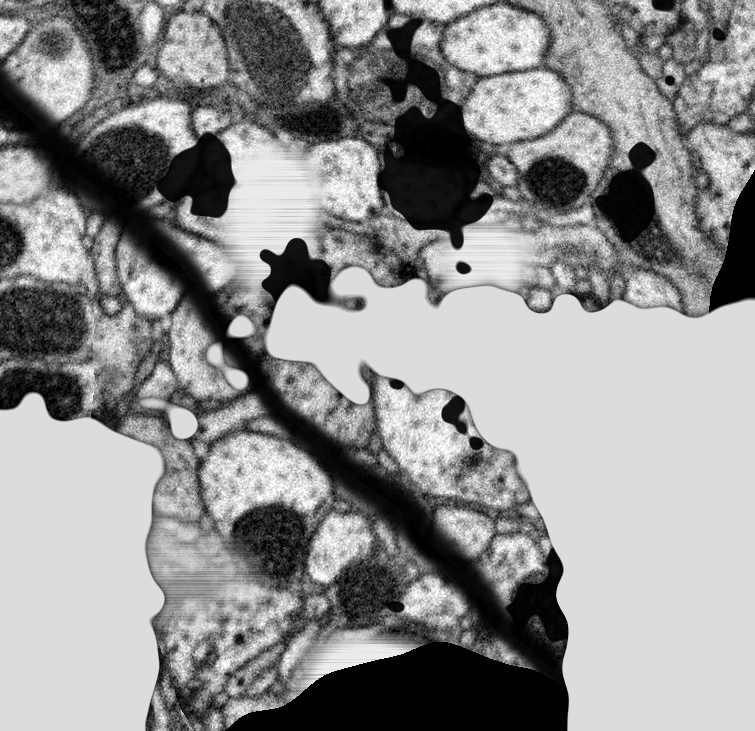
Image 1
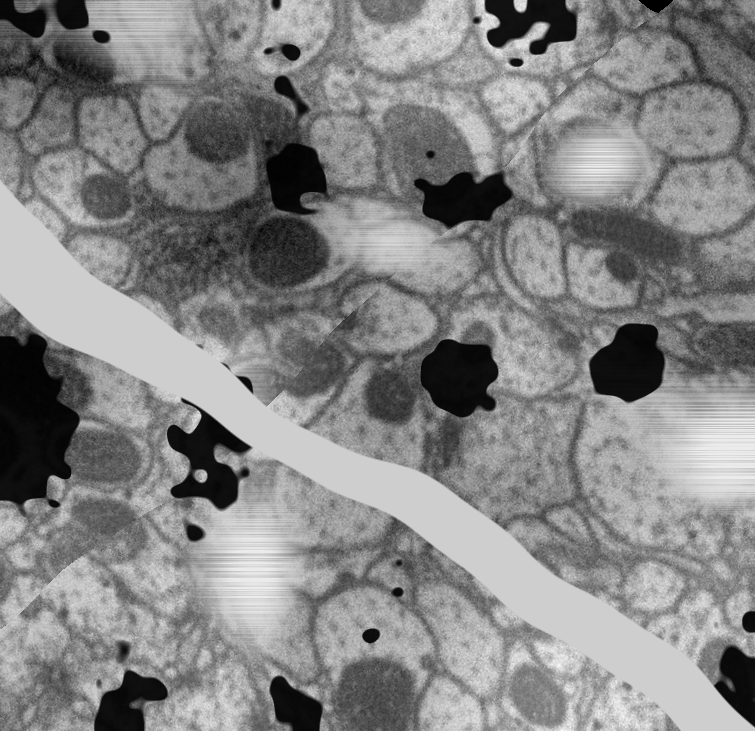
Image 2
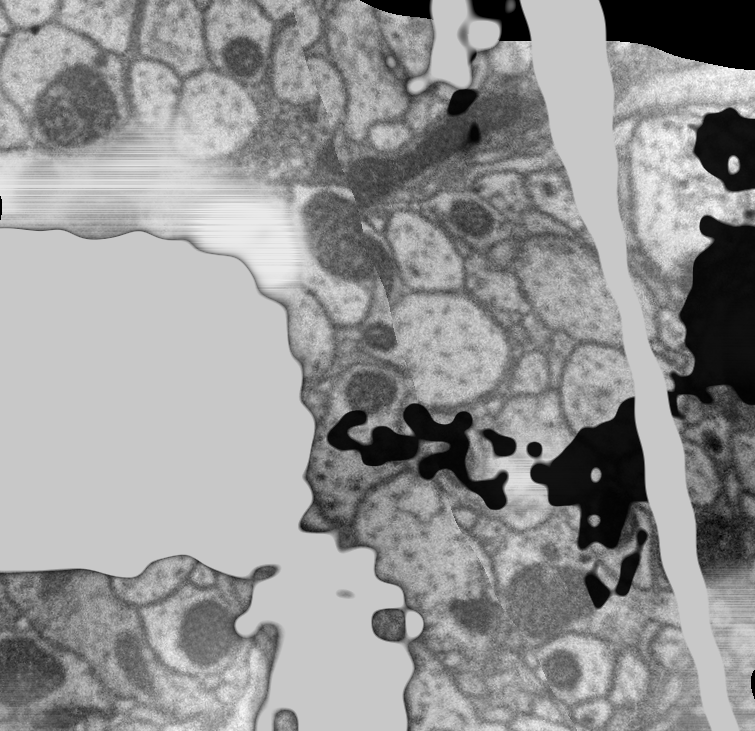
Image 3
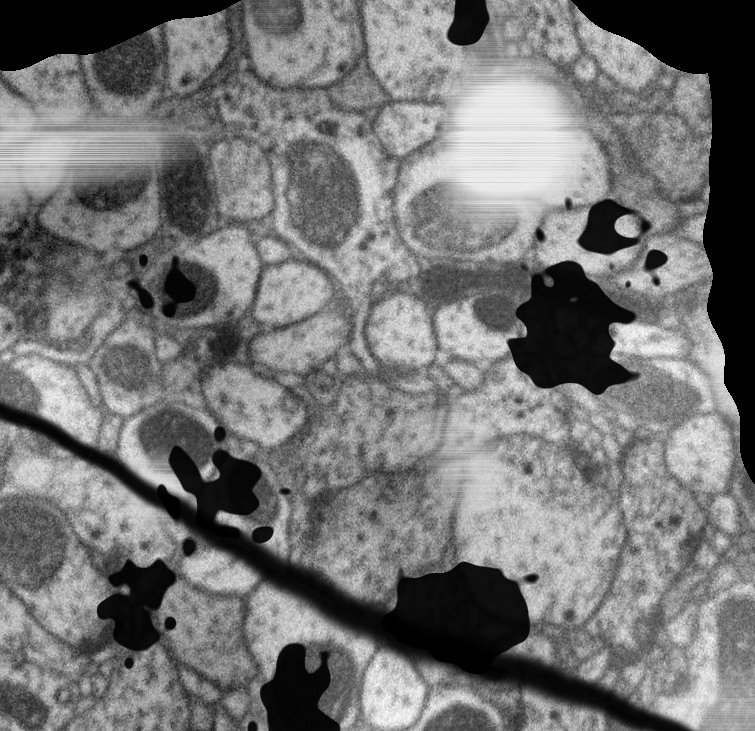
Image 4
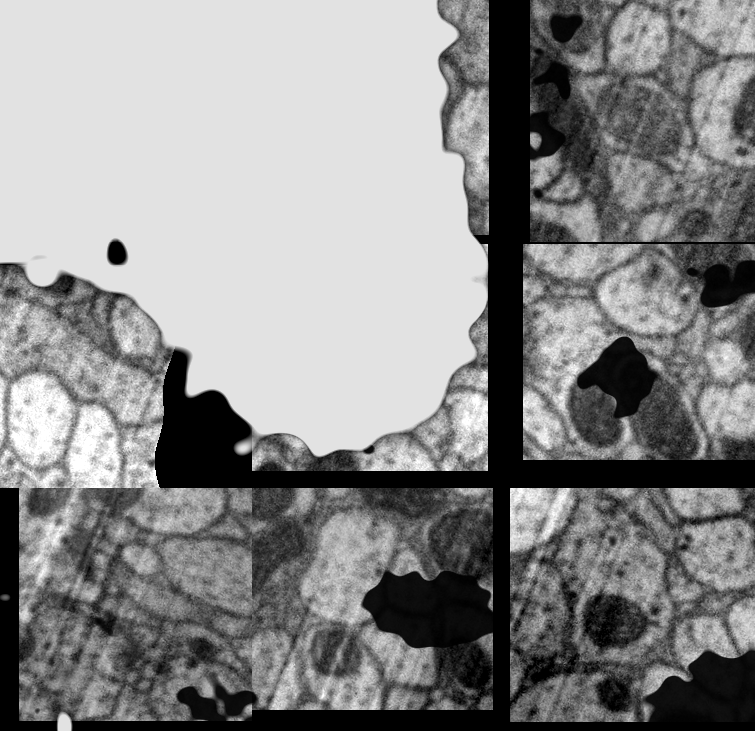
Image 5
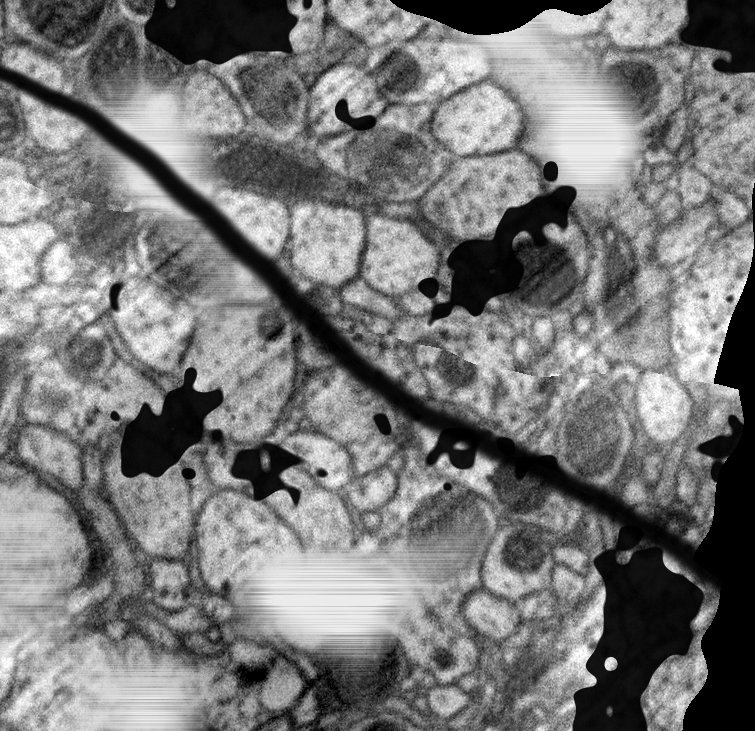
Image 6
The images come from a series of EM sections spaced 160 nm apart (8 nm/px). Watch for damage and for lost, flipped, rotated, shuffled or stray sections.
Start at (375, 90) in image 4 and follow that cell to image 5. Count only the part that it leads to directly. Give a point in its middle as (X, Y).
(686, 58)

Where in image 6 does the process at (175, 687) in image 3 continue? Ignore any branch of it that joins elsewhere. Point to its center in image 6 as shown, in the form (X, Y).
(630, 298)

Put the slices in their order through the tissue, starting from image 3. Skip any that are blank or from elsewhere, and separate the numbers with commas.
3, 6, 5, 1, 2, 4

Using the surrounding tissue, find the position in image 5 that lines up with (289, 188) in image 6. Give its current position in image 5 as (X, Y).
(558, 118)

